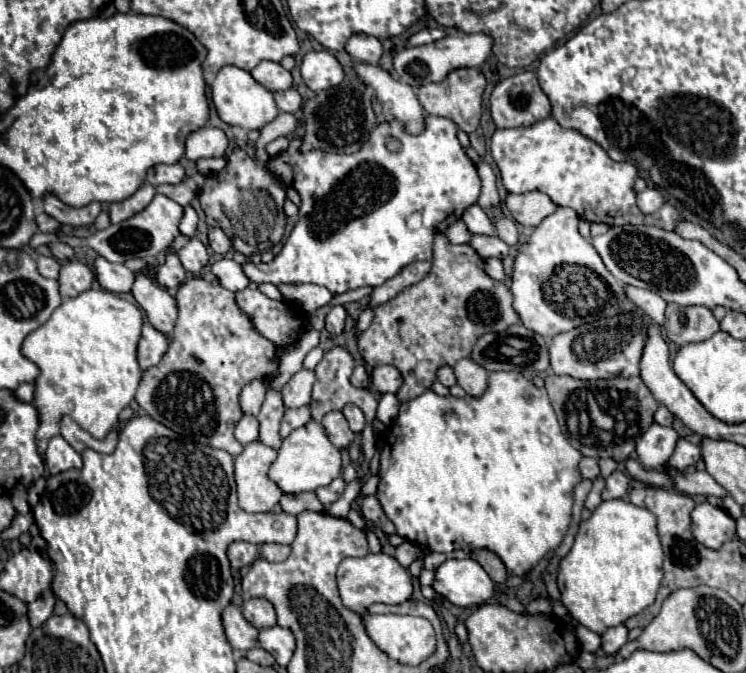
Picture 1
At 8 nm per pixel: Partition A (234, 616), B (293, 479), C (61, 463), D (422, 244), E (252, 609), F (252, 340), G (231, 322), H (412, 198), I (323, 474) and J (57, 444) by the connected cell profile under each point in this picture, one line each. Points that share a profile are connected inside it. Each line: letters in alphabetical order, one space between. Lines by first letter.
A
B I
C J
D H
E
F G

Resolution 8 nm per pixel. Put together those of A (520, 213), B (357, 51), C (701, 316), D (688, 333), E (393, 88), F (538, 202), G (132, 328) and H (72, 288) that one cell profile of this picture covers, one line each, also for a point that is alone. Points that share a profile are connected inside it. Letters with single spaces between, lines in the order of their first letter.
A F
B
C D
E
G
H

